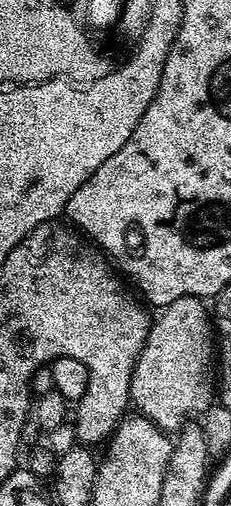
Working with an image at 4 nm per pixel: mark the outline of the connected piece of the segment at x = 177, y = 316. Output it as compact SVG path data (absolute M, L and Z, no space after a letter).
M181 297L162 308L158 315L150 324L147 341L133 368L129 394L140 414L160 429L173 433L192 420L189 418L203 415L206 408L212 406L215 397L215 385L211 383L211 369L215 367L215 329L206 302L195 297Z

